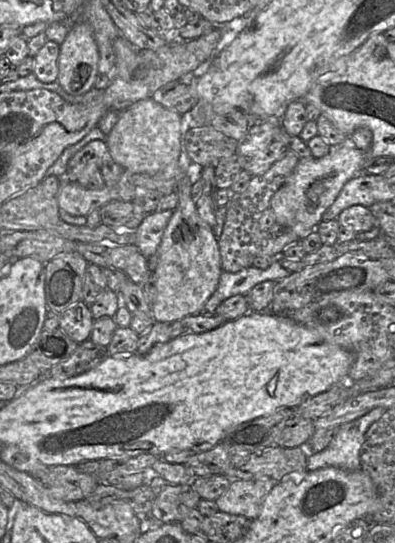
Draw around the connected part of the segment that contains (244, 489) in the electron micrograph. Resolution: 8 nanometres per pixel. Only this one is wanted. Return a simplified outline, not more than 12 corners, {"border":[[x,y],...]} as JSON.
{"border":[[231,481],[215,501],[219,511],[251,520],[279,482]]}

